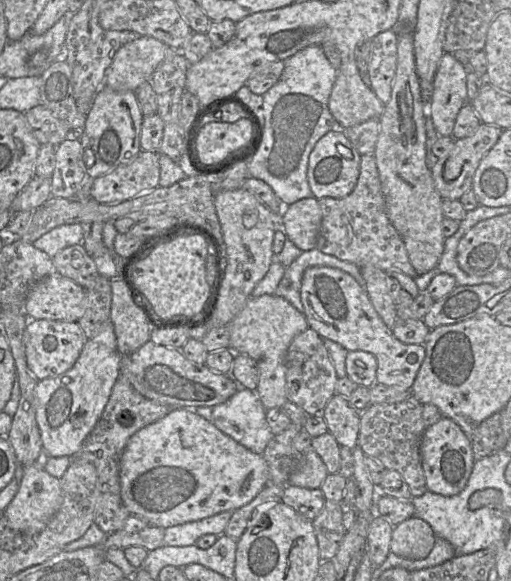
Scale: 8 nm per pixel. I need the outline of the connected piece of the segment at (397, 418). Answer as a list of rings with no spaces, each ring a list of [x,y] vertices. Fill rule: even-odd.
[[[412,395],[395,404],[374,404],[361,412],[358,446],[368,457],[379,460],[387,470],[398,471],[409,486],[412,497],[419,497],[428,491],[421,461],[421,442],[426,430],[422,418],[423,404]]]

